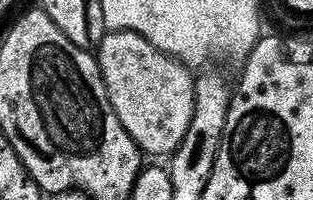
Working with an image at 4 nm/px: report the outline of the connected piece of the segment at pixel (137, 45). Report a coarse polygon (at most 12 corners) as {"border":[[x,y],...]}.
{"border":[[110,30],[97,60],[121,127],[170,155],[195,79],[140,33]]}

